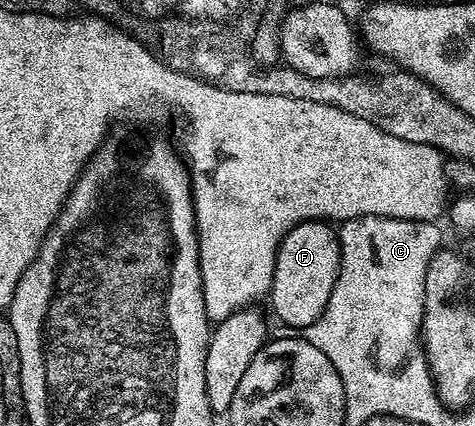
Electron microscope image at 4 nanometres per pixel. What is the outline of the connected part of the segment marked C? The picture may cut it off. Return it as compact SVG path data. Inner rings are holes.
M360 216L350 218L337 227L336 233L340 252L342 253L342 267L338 270L338 279L332 288L332 296L318 317L322 321L322 347L320 352L332 360L340 380L344 384L344 392L350 390L430 390L430 378L426 378L426 366L422 366L422 354L418 354L418 342L414 342L414 326L422 322L422 313L426 308L426 273L430 261L435 254L443 249L442 230L438 222L413 222L399 218L385 218L384 216Z

